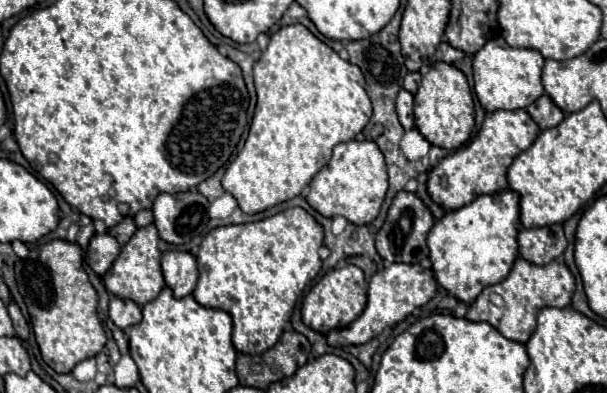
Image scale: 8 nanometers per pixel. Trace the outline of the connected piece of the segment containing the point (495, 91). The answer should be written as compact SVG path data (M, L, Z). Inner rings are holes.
M502 36L488 40L474 54L474 90L486 112L496 110L518 110L528 108L538 96L544 94L542 86L542 66L544 58L532 48L512 48Z

